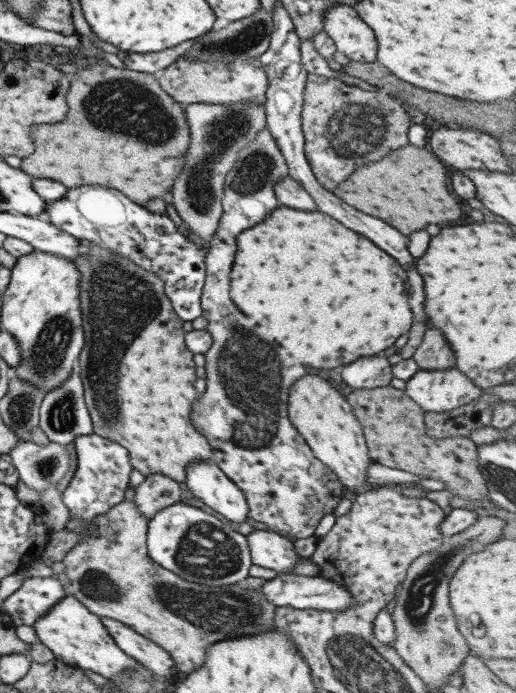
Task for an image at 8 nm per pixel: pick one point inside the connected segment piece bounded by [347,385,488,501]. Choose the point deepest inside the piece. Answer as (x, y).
(393, 425)

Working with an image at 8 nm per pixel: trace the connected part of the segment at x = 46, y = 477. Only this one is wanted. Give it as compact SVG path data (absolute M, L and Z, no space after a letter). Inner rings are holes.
M32 440L20 441L18 445L10 450L9 455L13 460L13 466L17 470L18 479L23 480L28 488L34 488L39 494L51 484L57 484L70 468L68 450L64 444L58 444L57 442L50 441L48 445L42 446Z

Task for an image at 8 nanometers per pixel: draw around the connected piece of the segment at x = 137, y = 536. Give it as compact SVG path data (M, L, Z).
M124 499L105 515L92 519L78 534L86 535L63 558L67 582L72 596L96 616L111 618L128 625L134 632L159 644L175 660L178 672L190 674L200 668L207 648L221 640L257 635L276 629L274 604L264 598L261 589L246 589L243 583L226 586L203 585L184 580L171 570L154 563L147 551L148 519L139 511L133 500Z

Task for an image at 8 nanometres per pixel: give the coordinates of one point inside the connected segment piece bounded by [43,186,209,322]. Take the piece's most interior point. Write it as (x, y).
(108, 217)

